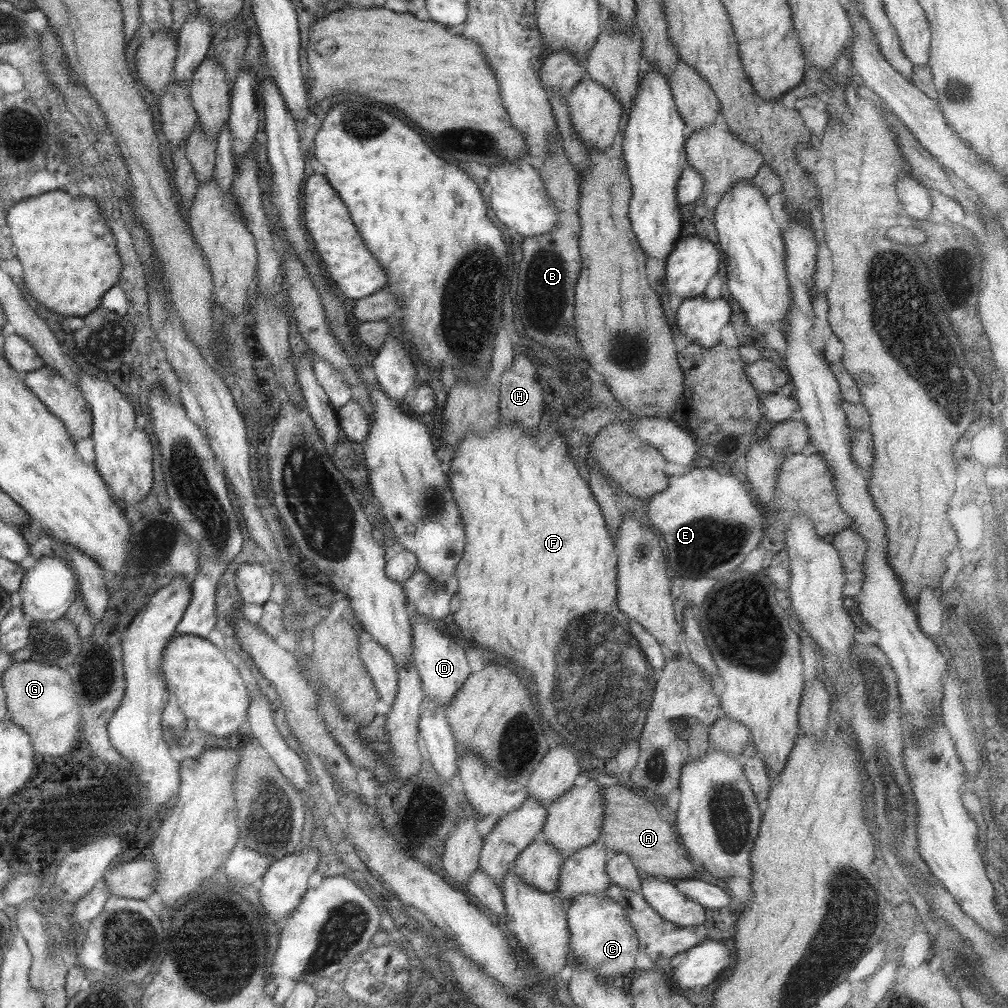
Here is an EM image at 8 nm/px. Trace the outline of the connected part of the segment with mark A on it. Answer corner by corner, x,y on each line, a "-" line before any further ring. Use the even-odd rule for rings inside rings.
599,785
601,799
603,799
603,820
600,842
607,851
605,860
613,853
629,855
629,861
637,872
644,873
656,879
665,878
689,879
694,869
686,856
674,828
659,817
657,805
651,804
637,792
621,787
620,785
-
683,876
683,878
681,878

